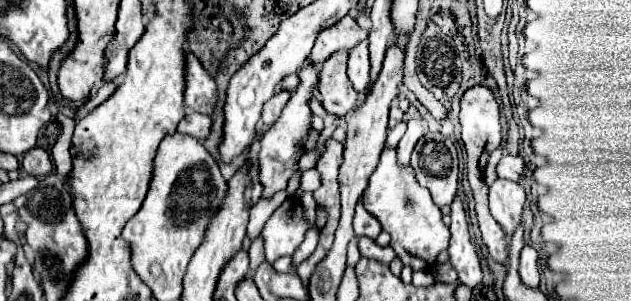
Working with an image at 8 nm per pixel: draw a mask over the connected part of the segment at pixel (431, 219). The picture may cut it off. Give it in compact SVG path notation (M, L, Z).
M386 147L382 151L380 163L370 175L370 183L363 193L363 204L366 211L378 219L382 231L390 235L390 247L394 253L414 271L428 271L434 267L438 253L448 249L450 231L442 223L440 209L432 203L430 193L418 185L412 165L400 167L396 149Z

